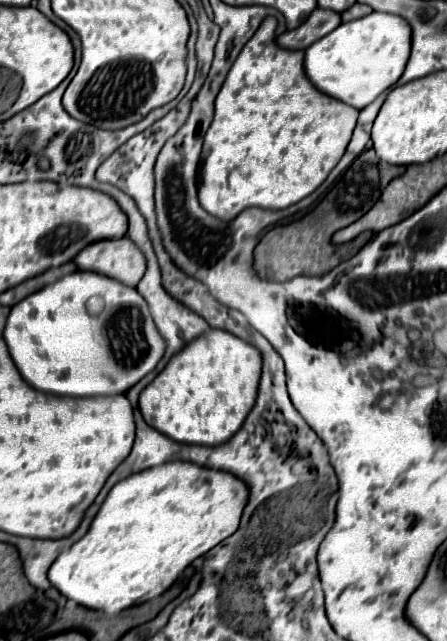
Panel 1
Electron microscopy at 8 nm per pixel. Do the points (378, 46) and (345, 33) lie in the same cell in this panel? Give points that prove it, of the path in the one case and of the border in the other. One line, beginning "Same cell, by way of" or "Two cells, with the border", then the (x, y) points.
Same cell, by way of (359, 44)

